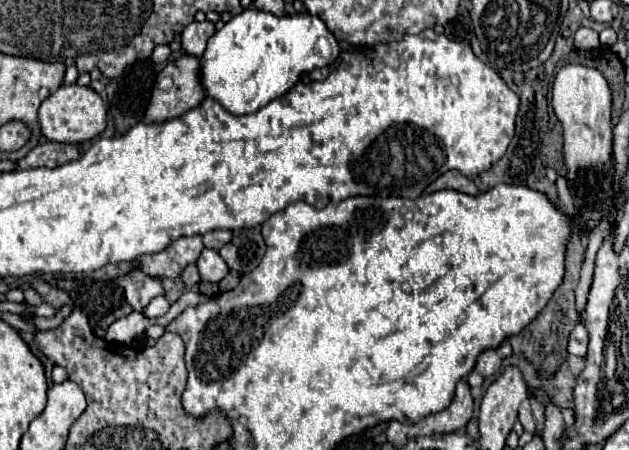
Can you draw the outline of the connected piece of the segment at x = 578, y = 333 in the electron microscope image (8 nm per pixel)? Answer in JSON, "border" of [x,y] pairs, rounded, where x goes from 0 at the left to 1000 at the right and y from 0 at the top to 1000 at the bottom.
{"border":[[[919,722],[909,736],[906,762],[903,762],[903,780],[909,789],[922,789],[922,793],[932,793],[935,789],[935,736],[932,736],[928,722]]]}

